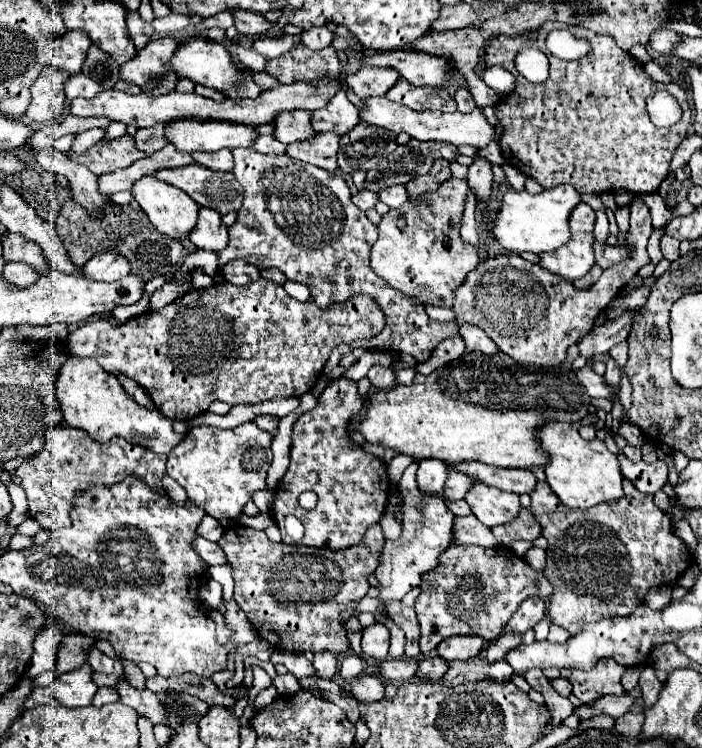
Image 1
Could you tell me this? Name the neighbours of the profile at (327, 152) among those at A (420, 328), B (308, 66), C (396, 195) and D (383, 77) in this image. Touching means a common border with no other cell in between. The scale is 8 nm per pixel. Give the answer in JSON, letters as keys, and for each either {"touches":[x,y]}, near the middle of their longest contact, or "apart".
{"A":{"touches":[310,163]},"B":"apart","C":"apart","D":"apart"}

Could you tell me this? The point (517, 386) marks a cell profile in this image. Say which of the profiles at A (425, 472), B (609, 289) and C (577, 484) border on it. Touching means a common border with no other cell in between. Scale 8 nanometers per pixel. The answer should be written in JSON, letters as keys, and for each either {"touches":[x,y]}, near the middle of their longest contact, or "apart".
{"A":{"touches":[435,459]},"B":{"touches":[527,363]},"C":{"touches":[543,451]}}

